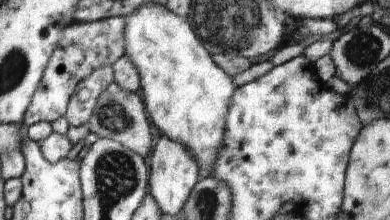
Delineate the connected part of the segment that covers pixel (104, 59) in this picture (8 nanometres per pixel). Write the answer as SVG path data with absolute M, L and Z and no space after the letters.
M122 16L109 17L101 22L75 23L69 25L69 32L61 35L61 44L57 44L45 70L45 80L41 80L41 92L33 96L33 104L25 114L22 124L26 127L40 120L53 122L66 113L68 100L77 93L76 86L80 80L100 66L111 65L124 57L124 26Z

